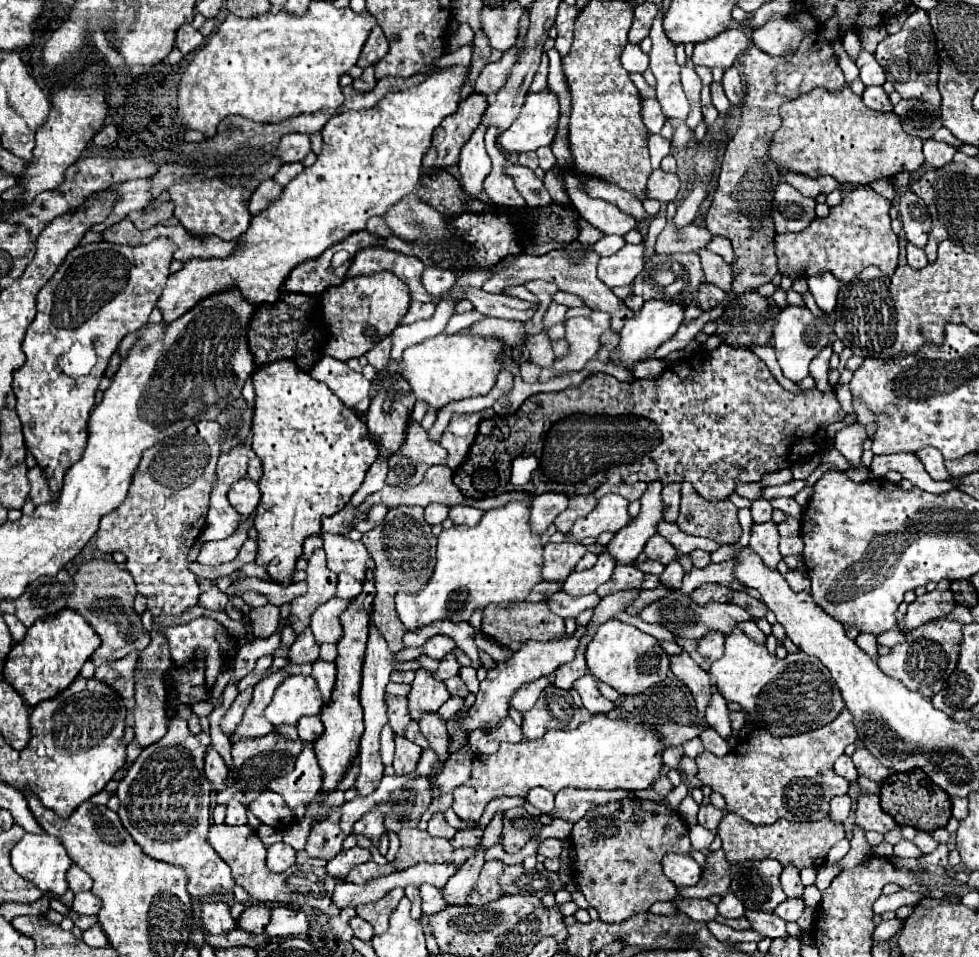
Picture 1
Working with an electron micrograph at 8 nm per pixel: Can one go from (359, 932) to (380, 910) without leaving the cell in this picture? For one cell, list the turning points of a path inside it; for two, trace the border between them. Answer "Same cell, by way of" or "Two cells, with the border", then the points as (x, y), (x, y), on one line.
Two cells, with the border (356, 915), (365, 918), (368, 922), (370, 922), (370, 924), (372, 924), (375, 935)

